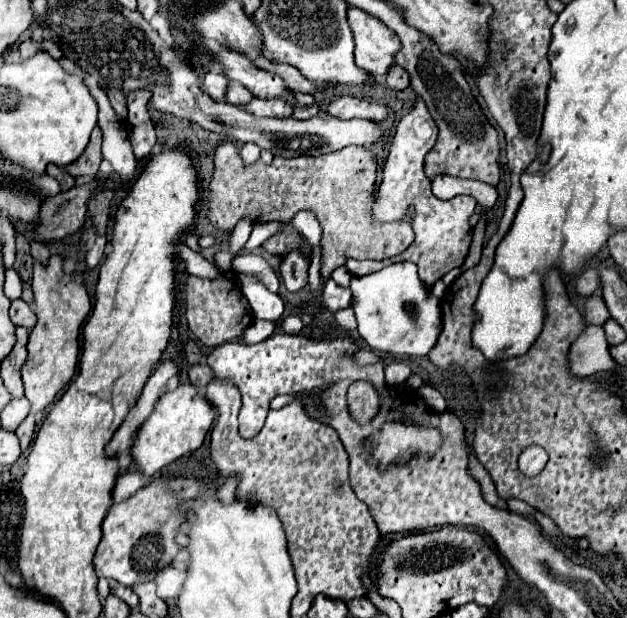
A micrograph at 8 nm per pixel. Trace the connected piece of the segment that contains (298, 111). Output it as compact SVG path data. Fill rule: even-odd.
M316 104L309 107L298 106L294 110L292 117L297 120L306 120L309 117L316 116L320 111L321 111L321 108Z

